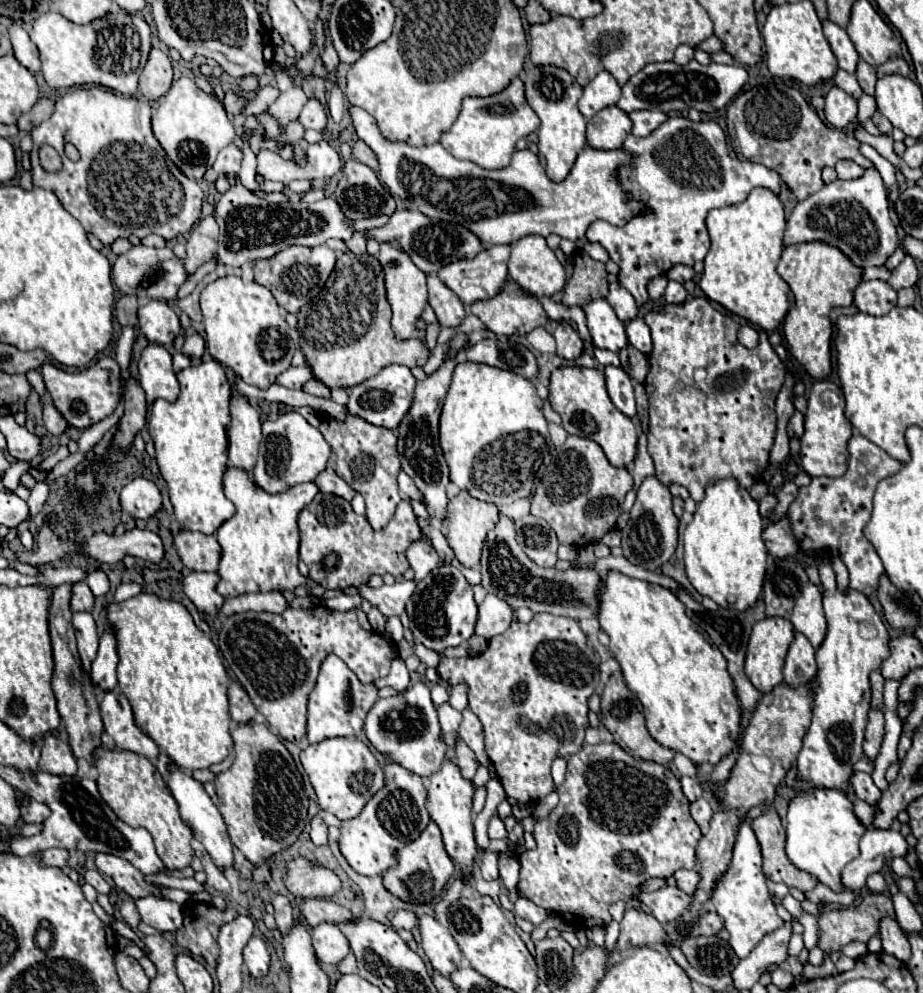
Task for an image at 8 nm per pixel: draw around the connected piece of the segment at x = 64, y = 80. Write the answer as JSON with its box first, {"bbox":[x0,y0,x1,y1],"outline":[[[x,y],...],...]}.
{"bbox":[31,11,151,95],"outline":[[[57,11],[43,13],[33,21],[31,41],[41,53],[41,73],[49,87],[69,89],[73,85],[95,83],[123,95],[137,93],[137,79],[151,49],[151,29],[141,13],[113,13],[87,25],[77,25]]]}

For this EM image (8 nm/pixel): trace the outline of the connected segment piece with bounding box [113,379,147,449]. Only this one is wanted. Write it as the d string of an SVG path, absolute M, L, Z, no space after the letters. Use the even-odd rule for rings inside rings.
M129 379L123 383L127 387L125 393L125 413L119 421L119 429L115 435L115 447L117 449L127 449L133 443L133 437L145 427L145 413L147 413L147 403L145 403L145 391L135 379Z

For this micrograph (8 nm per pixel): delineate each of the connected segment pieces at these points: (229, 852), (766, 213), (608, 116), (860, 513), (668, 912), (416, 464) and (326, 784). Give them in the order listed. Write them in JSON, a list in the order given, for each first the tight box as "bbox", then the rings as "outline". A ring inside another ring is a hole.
[{"bbox":[167,765,233,871],"outline":[[[175,765],[171,767],[171,773],[169,773],[169,781],[167,781],[177,805],[179,805],[179,811],[181,811],[181,819],[187,823],[187,827],[193,831],[193,837],[197,841],[203,843],[203,847],[207,849],[207,853],[211,855],[213,863],[217,865],[217,869],[225,871],[229,867],[233,867],[233,843],[227,835],[227,827],[225,827],[225,821],[219,813],[219,809],[213,805],[211,797],[205,793],[203,785],[199,781],[195,781],[191,775],[187,773],[181,773]]]},{"bbox":[699,187,793,333],"outline":[[[757,187],[743,203],[711,209],[707,227],[711,249],[705,257],[705,271],[699,283],[703,293],[767,333],[775,331],[785,319],[793,297],[789,285],[777,273],[786,228],[786,216],[779,197],[765,187]]]},{"bbox":[587,105,631,149],"outline":[[[611,105],[609,109],[601,109],[595,113],[587,123],[587,143],[595,149],[619,149],[625,141],[625,137],[631,133],[631,119],[623,109],[617,109],[617,105]]]},{"bbox":[787,433,903,597],"outline":[[[853,433],[849,439],[849,469],[847,469],[847,473],[841,477],[835,477],[835,479],[813,477],[807,487],[799,487],[795,501],[787,509],[787,519],[791,523],[791,531],[793,531],[793,537],[799,545],[799,549],[809,555],[831,555],[831,551],[837,551],[849,571],[849,589],[859,591],[865,597],[869,597],[877,589],[877,581],[883,575],[883,565],[881,565],[881,559],[875,553],[873,545],[865,539],[863,527],[869,523],[869,517],[873,511],[873,493],[875,493],[877,483],[881,479],[897,473],[901,467],[903,467],[903,463],[889,457],[881,447],[877,447],[875,443],[865,439],[863,435]]]},{"bbox":[633,885,691,925],"outline":[[[667,885],[657,891],[641,891],[633,899],[643,903],[661,925],[683,917],[691,903],[691,897],[675,885]]]},{"bbox":[397,329,467,517],"outline":[[[457,329],[455,335],[447,343],[447,351],[445,351],[445,359],[443,359],[441,367],[435,373],[427,375],[427,379],[417,381],[413,405],[409,407],[409,413],[405,413],[401,425],[397,427],[397,451],[399,451],[399,459],[401,459],[401,469],[413,479],[417,489],[425,495],[427,511],[433,517],[447,515],[449,467],[445,463],[445,457],[443,457],[443,451],[439,445],[439,415],[441,415],[441,407],[445,401],[445,393],[451,383],[453,369],[457,365],[455,357],[465,347],[467,347],[467,335]]]},{"bbox":[301,737,385,819],"outline":[[[333,737],[317,745],[309,745],[301,751],[301,763],[311,779],[311,785],[317,793],[319,807],[333,813],[337,819],[353,819],[361,813],[365,803],[385,787],[383,769],[377,763],[375,755],[355,737]]]}]

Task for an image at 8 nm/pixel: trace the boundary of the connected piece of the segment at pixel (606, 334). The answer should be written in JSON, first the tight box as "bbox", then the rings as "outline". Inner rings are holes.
{"bbox":[583,299,629,353],"outline":[[[593,299],[583,305],[587,329],[591,333],[593,345],[617,353],[629,345],[625,335],[625,325],[617,319],[611,305],[605,299]]]}

